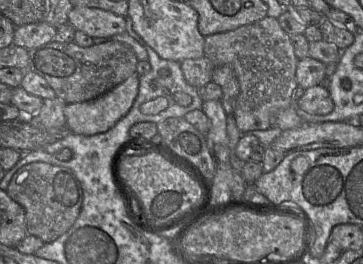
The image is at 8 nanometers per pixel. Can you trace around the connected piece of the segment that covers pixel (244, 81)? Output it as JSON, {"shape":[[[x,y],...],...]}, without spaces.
{"shape":[[[266,16],[235,30],[205,37],[204,56],[214,67],[229,66],[236,75],[240,92],[234,117],[242,134],[273,127],[275,116],[296,104],[293,103],[293,92],[298,86],[296,68],[299,59],[294,53],[289,35],[277,18]]]}

